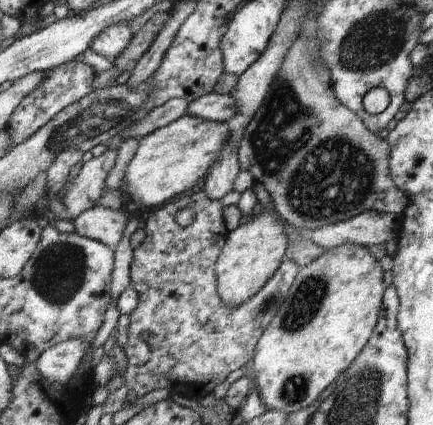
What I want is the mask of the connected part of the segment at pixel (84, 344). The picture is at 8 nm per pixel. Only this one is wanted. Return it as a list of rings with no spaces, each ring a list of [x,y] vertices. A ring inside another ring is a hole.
[[[88,338],[60,342],[38,357],[38,371],[51,382],[66,385],[79,368],[84,355],[90,351],[90,347],[92,342]]]

